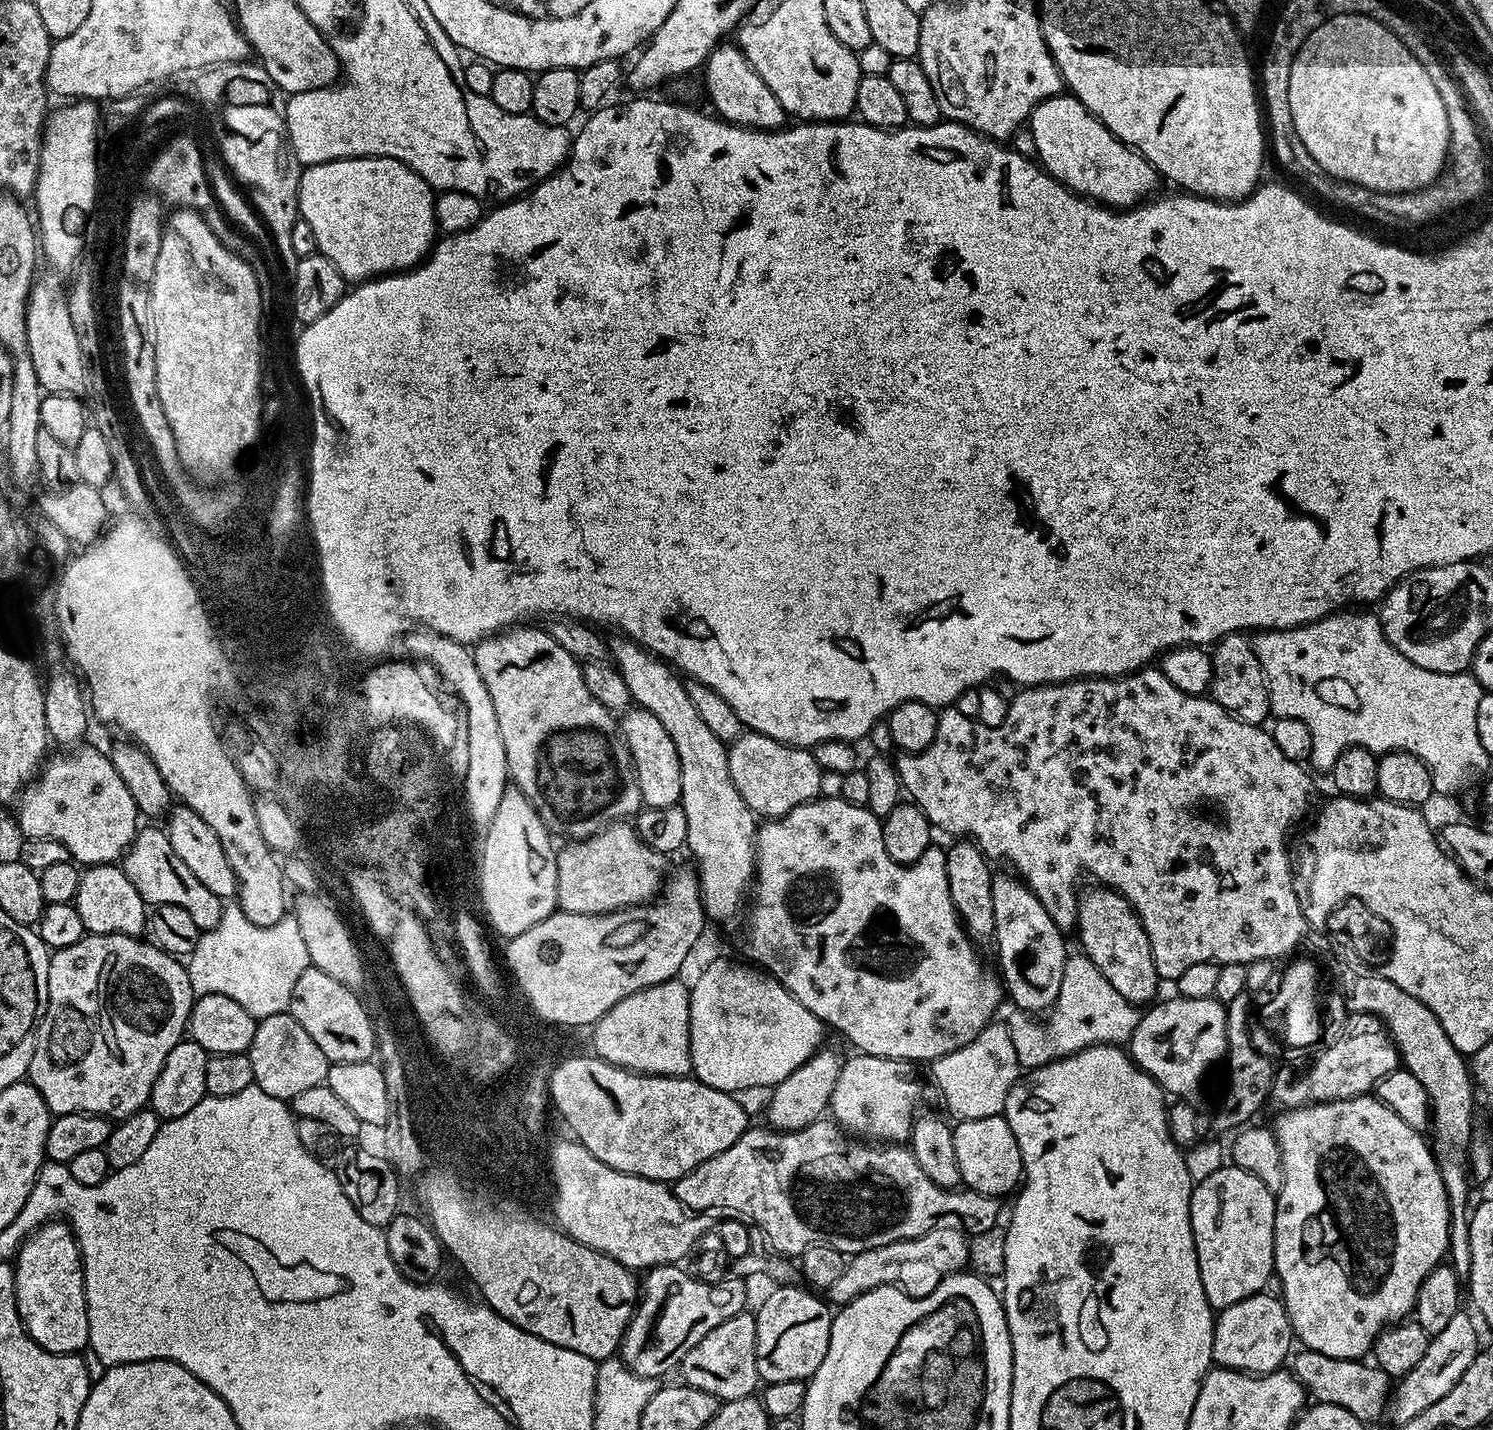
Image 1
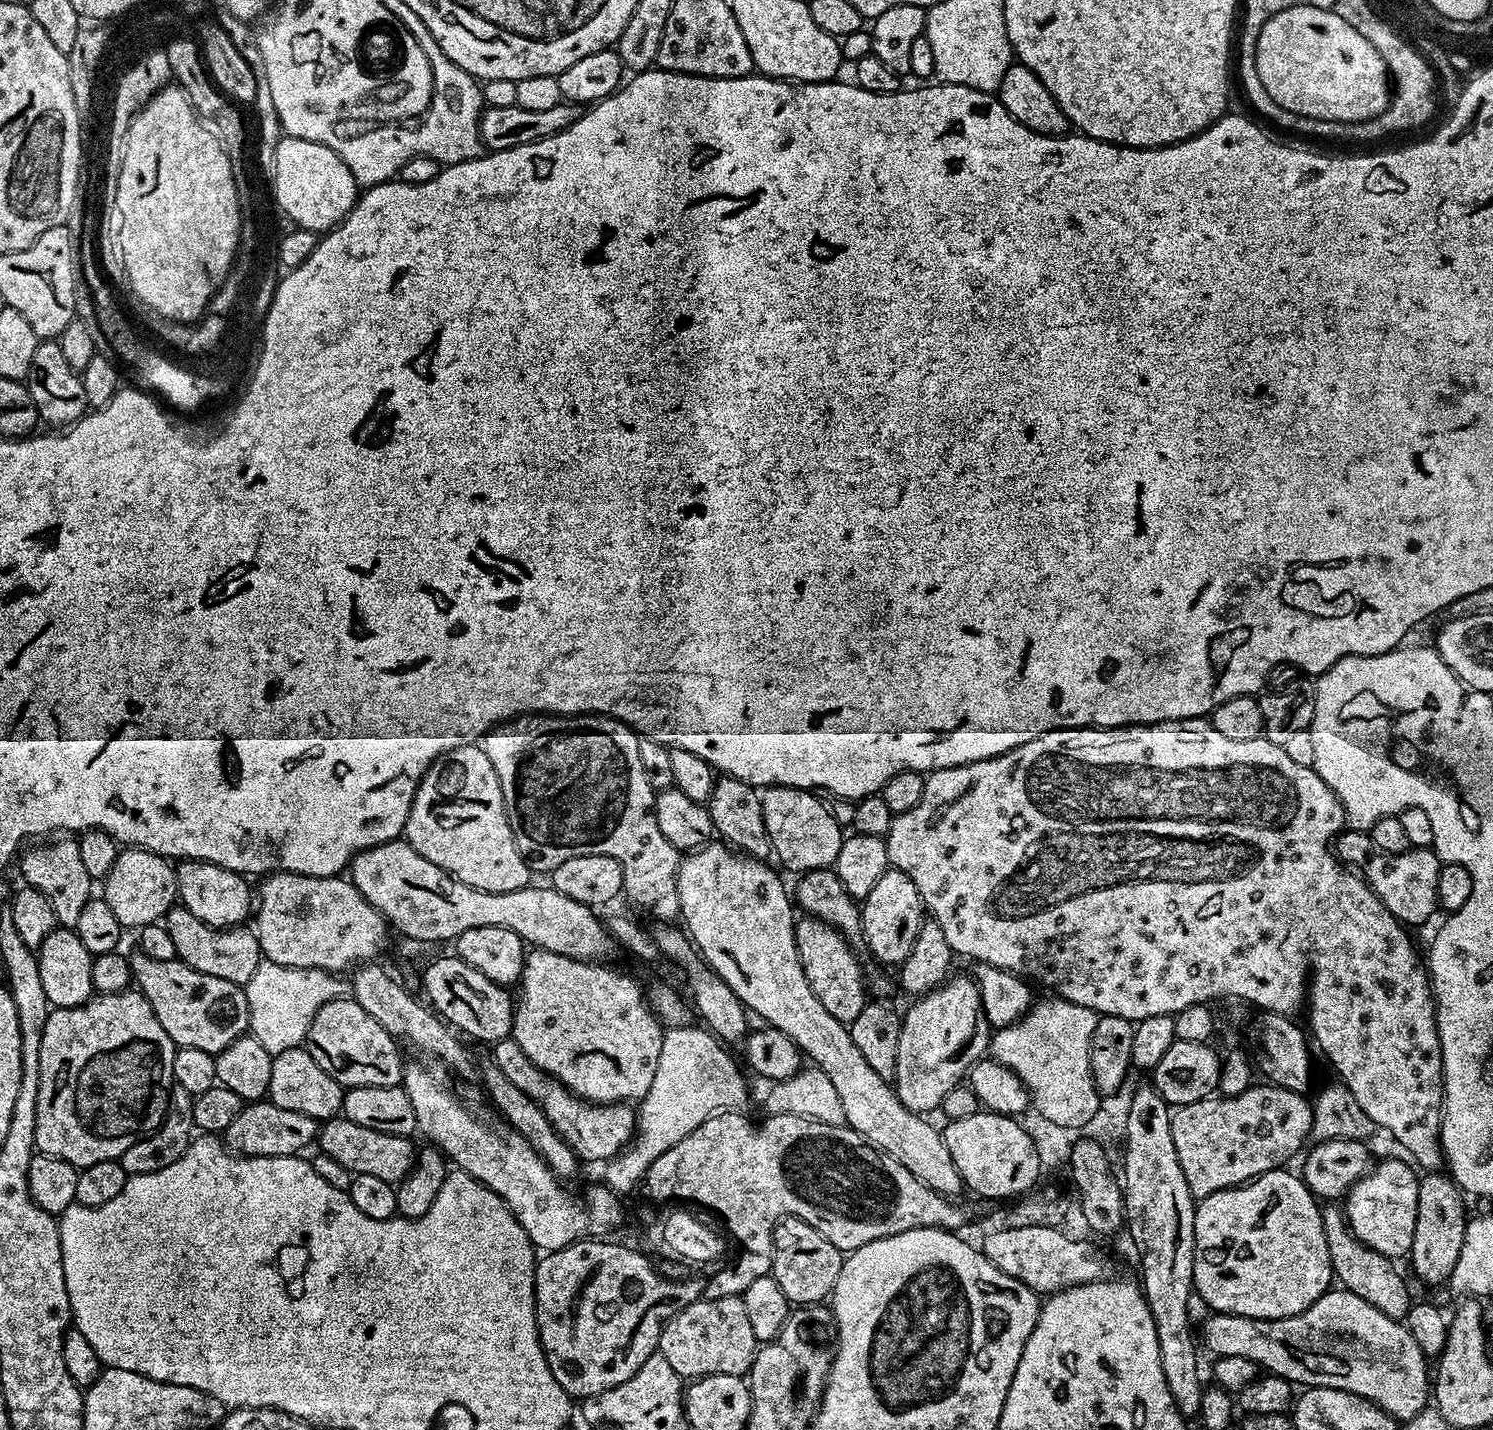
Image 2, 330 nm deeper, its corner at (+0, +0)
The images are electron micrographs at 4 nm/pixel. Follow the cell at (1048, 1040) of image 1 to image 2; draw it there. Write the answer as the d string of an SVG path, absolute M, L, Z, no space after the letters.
M1059 998L1048 999L1052 1000L1046 1000L1040 1004L1039 1002L1035 1003L1028 1012L1025 1013L1024 1017L1021 1017L1013 1024L997 1029L991 1035L989 1051L993 1059L1005 1067L1008 1067L1010 1071L1019 1077L1030 1095L1030 1104L1034 1110L1040 1112L1040 1114L1047 1117L1047 1119L1054 1120L1054 1123L1059 1124L1059 1126L1072 1126L1082 1129L1084 1124L1089 1122L1096 1114L1096 1110L1098 1110L1099 1102L1101 1100L1101 1095L1096 1088L1096 1084L1093 1082L1093 1074L1090 1070L1090 1042L1093 1040L1094 1029L1097 1026L1099 1015L1093 1011L1092 1008L1078 1006L1076 1003L1070 1003L1068 1000L1061 1000Z

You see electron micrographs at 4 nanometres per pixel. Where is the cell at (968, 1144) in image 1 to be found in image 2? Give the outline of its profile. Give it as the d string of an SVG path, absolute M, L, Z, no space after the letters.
M977 1110L970 1114L970 1118L948 1120L945 1125L942 1131L946 1150L950 1150L950 1158L954 1158L954 1166L967 1191L969 1188L988 1200L1008 1202L1035 1189L1032 1187L1042 1174L1042 1167L1034 1142L1020 1125L1019 1119L1011 1115Z

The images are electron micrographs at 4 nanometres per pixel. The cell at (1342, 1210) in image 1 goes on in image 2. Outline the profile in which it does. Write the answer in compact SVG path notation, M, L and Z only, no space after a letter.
M1407 1159L1404 1160L1384 1160L1381 1164L1379 1161L1368 1175L1348 1191L1342 1204L1352 1233L1366 1246L1378 1250L1378 1254L1393 1258L1407 1257L1411 1253L1414 1218L1418 1210L1420 1181L1417 1173L1412 1173L1413 1165Z

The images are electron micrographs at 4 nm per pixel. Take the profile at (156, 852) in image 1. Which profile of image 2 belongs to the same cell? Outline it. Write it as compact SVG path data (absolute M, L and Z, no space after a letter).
M173 906L162 923L174 941L176 959L202 974L214 974L214 978L226 978L226 982L245 986L262 961L260 940L251 927L215 928L194 918L194 914L182 906Z

